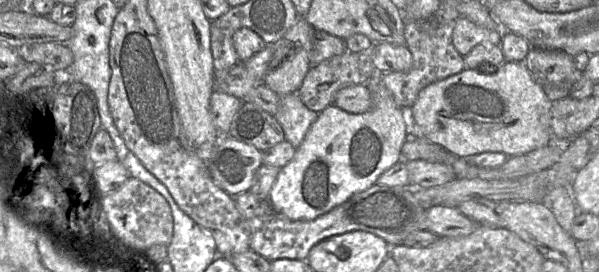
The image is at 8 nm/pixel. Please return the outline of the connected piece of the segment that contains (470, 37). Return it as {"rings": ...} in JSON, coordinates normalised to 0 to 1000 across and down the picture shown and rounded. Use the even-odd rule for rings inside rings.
{"rings":[[[766,63],[755,121],[755,158],[761,184],[776,210],[795,165],[818,154],[835,165],[838,121],[825,107],[800,96],[778,63]]]}

